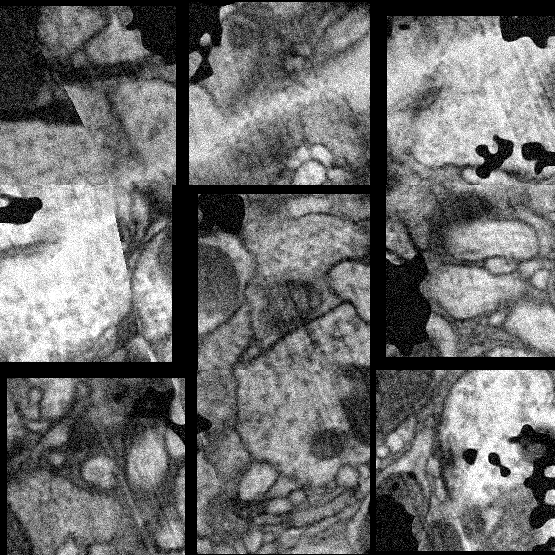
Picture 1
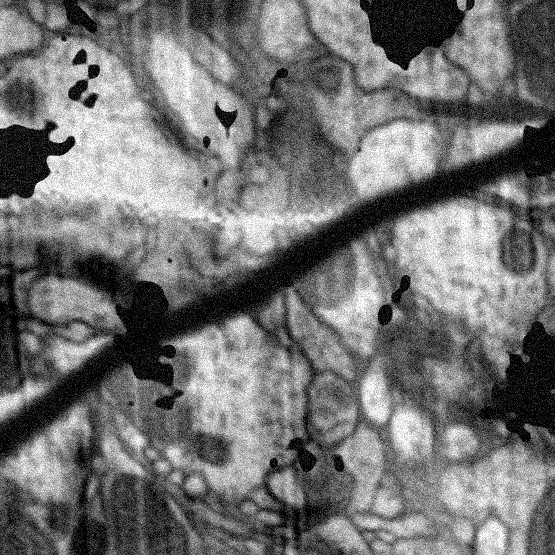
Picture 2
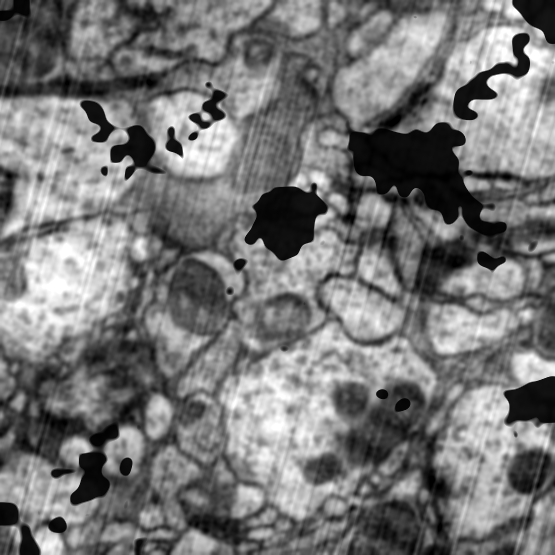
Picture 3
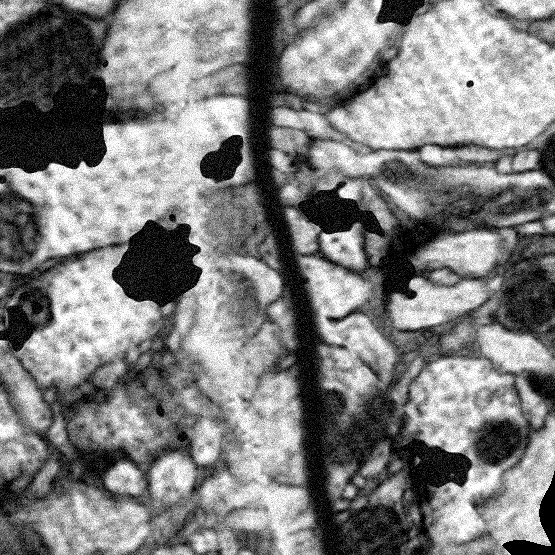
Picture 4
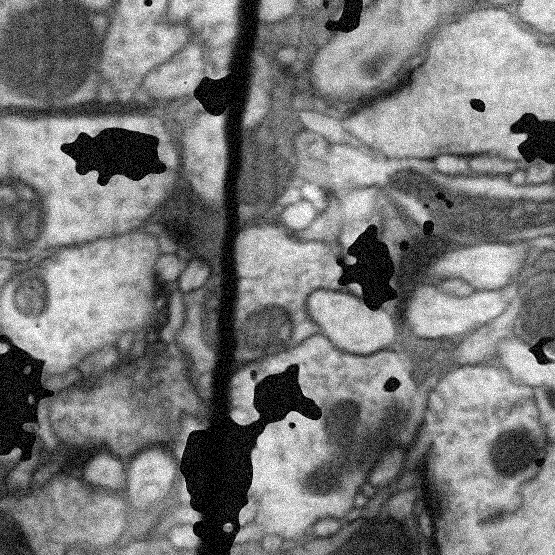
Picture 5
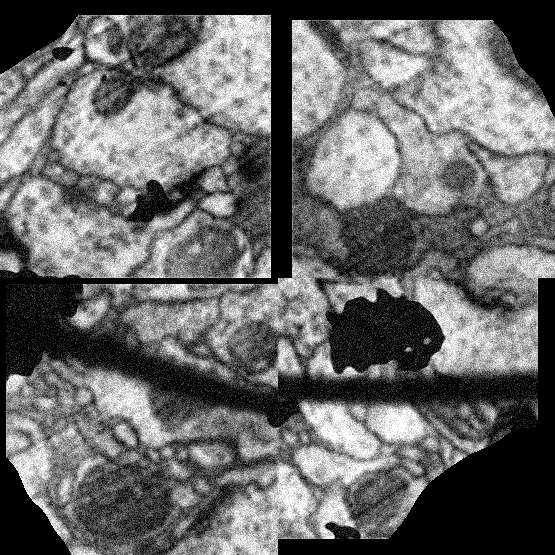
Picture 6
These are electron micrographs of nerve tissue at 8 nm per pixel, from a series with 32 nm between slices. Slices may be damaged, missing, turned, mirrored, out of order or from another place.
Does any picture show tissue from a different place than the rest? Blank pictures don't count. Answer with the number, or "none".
none

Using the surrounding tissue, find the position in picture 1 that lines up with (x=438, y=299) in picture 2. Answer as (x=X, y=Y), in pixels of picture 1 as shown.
(x=94, y=329)

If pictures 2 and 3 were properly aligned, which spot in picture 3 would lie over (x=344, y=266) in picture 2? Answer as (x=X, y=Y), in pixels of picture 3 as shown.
(x=180, y=295)

